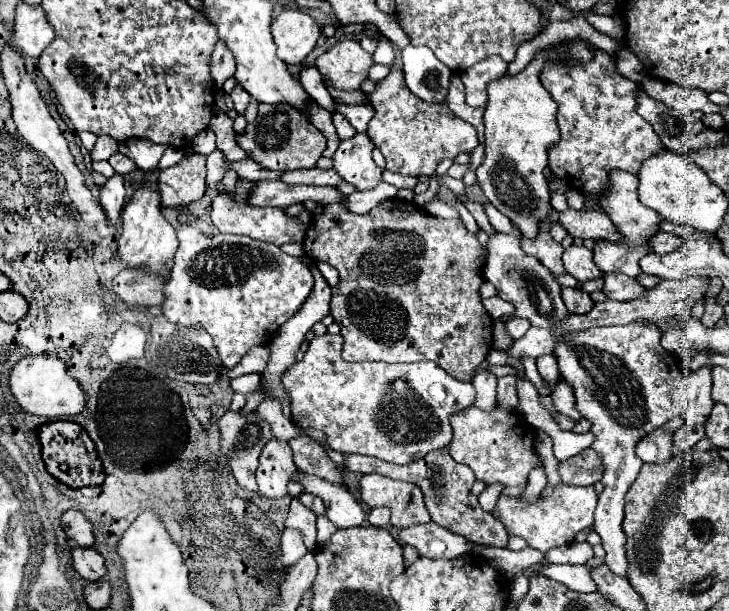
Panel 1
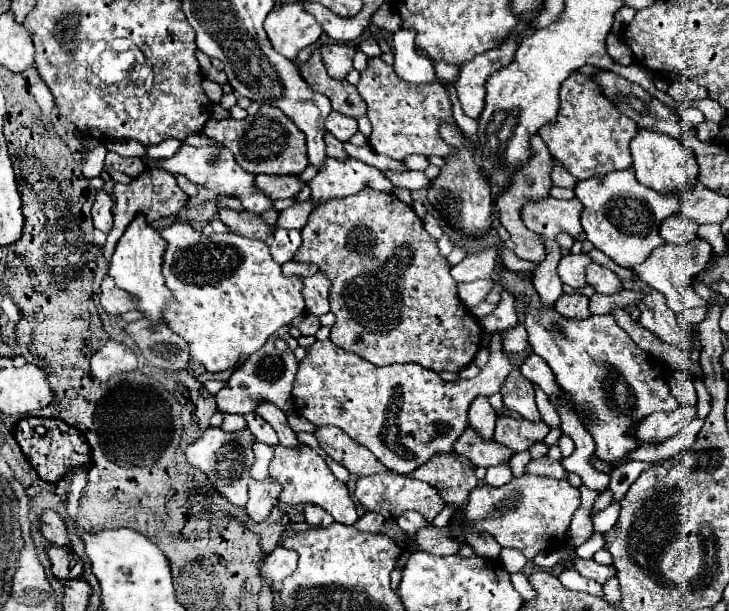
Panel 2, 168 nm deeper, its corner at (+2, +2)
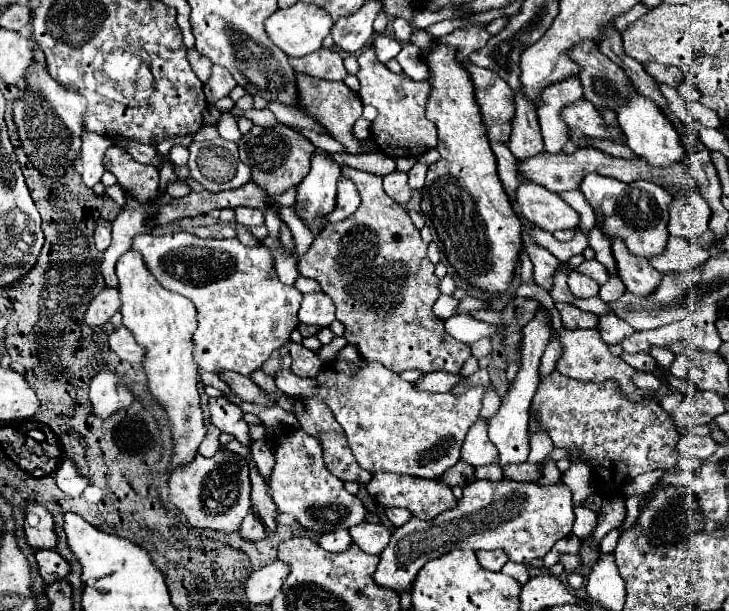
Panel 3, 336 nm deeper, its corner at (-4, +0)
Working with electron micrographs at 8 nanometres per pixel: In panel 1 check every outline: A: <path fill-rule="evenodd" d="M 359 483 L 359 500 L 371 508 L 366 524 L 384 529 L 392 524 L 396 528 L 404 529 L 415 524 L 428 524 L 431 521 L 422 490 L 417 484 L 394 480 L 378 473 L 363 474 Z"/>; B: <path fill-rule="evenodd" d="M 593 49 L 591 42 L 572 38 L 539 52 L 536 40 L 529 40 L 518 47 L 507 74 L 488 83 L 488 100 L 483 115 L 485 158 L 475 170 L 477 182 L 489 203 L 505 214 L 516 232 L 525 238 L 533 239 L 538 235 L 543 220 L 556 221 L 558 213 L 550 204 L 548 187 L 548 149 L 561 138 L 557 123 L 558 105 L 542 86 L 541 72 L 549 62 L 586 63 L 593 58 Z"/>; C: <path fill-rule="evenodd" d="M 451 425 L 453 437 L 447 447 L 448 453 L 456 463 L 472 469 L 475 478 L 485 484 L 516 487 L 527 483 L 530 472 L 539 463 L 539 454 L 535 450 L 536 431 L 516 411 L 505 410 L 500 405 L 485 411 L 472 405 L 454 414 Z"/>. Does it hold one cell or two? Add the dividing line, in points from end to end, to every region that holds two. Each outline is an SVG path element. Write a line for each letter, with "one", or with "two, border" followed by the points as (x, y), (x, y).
A: two, border (371, 509), (378, 506), (387, 507), (391, 523)
B: two, border (539, 52), (520, 71), (512, 75), (507, 74)
C: one

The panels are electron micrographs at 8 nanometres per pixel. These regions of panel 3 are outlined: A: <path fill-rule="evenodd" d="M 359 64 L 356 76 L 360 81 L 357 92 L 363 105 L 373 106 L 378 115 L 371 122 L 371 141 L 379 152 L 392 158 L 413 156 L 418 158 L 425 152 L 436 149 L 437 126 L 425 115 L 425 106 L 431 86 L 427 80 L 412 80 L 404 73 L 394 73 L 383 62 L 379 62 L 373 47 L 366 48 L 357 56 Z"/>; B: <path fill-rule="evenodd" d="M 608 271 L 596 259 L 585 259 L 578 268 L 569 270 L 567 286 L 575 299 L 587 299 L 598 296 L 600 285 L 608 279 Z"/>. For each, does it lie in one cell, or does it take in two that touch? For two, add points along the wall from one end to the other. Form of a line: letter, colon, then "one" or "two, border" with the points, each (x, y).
A: one
B: two, border (574, 271), (591, 277), (599, 285)

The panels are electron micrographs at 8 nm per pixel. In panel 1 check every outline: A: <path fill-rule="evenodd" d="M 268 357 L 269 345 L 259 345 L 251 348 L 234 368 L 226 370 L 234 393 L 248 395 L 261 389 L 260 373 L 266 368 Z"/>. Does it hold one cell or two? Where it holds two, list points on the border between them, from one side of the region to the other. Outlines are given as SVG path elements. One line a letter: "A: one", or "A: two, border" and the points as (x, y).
A: two, border (259, 374), (247, 373), (231, 379)

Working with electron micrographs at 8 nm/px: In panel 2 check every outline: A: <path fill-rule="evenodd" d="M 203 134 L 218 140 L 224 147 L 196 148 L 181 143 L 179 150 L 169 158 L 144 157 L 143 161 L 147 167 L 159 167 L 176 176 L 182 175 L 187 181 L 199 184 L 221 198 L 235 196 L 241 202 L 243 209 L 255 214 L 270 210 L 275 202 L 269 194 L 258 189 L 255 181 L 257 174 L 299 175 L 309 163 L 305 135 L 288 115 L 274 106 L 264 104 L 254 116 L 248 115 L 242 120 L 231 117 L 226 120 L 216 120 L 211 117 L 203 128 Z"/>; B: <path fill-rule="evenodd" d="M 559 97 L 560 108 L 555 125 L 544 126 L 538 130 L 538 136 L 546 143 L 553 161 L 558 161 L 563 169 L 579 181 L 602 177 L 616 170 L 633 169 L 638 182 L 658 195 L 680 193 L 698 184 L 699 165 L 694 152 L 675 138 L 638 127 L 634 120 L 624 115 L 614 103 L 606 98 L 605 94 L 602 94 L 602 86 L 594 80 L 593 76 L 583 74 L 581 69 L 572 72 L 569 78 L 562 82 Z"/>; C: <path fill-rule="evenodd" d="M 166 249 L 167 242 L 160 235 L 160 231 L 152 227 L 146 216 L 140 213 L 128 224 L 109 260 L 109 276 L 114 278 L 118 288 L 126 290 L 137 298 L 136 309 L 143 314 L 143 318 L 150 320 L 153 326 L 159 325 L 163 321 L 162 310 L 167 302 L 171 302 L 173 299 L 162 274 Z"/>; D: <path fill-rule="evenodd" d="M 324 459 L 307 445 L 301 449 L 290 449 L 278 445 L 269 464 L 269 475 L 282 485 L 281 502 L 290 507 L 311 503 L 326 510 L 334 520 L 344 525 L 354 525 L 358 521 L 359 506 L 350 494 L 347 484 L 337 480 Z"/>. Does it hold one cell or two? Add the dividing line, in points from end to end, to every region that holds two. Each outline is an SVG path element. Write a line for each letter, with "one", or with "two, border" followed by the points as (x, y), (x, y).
A: two, border (224, 147), (227, 148), (235, 161), (243, 169), (255, 175)
B: two, border (639, 127), (629, 142), (632, 161), (631, 168)
C: one
D: one

